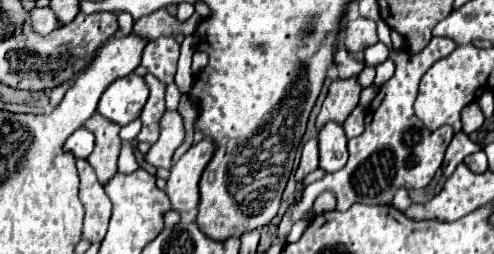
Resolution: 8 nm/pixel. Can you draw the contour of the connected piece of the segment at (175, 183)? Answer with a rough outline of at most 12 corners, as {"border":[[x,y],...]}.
{"border":[[203,139],[173,167],[167,179],[171,209],[199,203],[199,177],[215,147]]}

